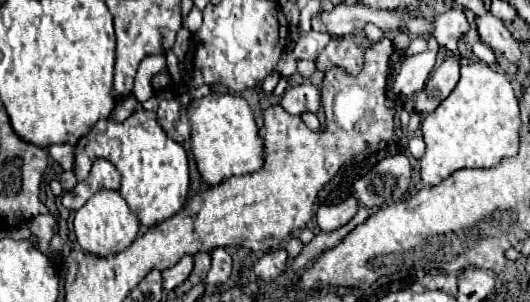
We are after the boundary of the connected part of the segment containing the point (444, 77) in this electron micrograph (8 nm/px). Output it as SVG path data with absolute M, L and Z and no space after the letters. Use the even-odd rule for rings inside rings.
M447 55L447 59L431 71L423 91L415 95L415 111L433 113L439 107L439 103L455 89L459 81L459 67L465 63L469 63L469 59L463 57L461 61L455 61L453 55Z

